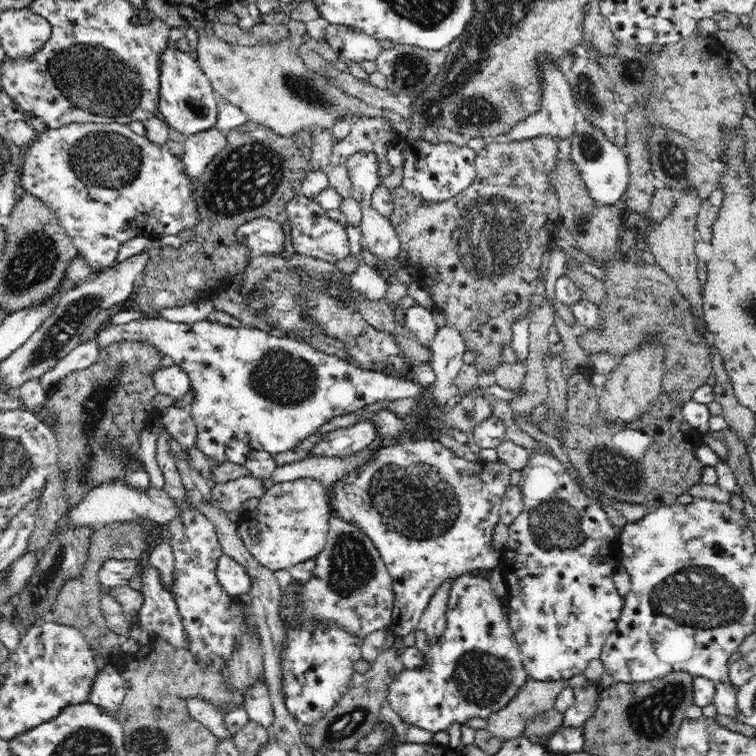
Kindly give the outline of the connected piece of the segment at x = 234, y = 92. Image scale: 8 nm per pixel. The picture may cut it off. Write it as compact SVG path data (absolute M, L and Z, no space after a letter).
M177 6L180 15L186 19L197 31L199 45L197 46L199 67L211 82L215 95L220 100L234 104L241 112L247 116L248 121L252 121L269 131L274 132L282 138L292 138L298 136L300 132L309 132L313 136L322 134L324 131L330 131L341 118L376 118L384 116L386 120L392 122L394 130L400 136L407 138L407 132L412 123L405 121L402 116L390 110L382 110L362 101L337 84L334 78L330 78L326 72L316 72L315 68L308 68L306 63L298 55L298 49L302 44L302 35L306 33L306 24L302 21L290 20L286 25L289 35L277 44L273 45L254 45L241 46L225 43L221 38L214 35L206 36L204 32L205 20L201 17L200 12L196 12L190 6Z

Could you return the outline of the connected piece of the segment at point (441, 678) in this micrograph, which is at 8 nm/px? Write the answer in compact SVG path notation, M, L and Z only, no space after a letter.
M472 574L458 577L456 580L451 582L445 607L445 620L447 625L443 638L434 648L429 648L430 645L426 642L426 634L424 634L423 630L416 628L414 631L416 639L414 647L417 648L425 657L425 666L413 670L405 668L401 674L396 677L396 680L394 680L392 684L389 684L384 700L384 703L390 704L390 708L392 708L396 714L400 715L404 722L408 722L412 726L433 732L438 737L443 731L446 731L446 728L451 726L452 723L461 723L464 725L469 719L473 719L475 717L486 719L492 712L501 710L504 706L506 706L506 704L508 704L508 702L510 702L510 700L512 700L512 698L514 698L514 694L518 692L518 688L529 679L528 673L524 670L520 650L518 644L516 643L515 637L513 636L512 629L509 627L509 622L505 620L504 614L501 610L501 603L499 602L499 599L496 598L496 595L493 594L492 586L490 585L489 580L486 580L483 577L474 577Z

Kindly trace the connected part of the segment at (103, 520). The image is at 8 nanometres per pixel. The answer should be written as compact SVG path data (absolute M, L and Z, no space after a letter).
M114 481L95 488L70 515L75 524L96 524L99 529L103 529L104 526L110 526L111 523L139 520L142 516L165 524L176 516L176 509L164 489L150 487L145 491L134 491L126 485L122 485L120 481Z

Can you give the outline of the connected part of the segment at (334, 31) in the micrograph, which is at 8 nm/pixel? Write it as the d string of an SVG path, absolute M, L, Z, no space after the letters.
M329 20L324 24L324 42L342 59L353 63L375 60L381 51L378 39L364 34L357 26L336 24Z

